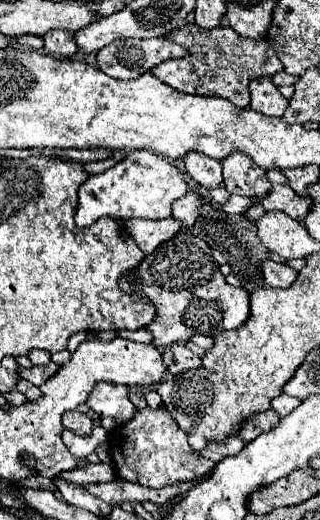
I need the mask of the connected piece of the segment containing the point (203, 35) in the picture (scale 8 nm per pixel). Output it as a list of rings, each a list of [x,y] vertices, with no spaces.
[[[185,24],[183,28],[171,32],[171,38],[185,48],[191,48],[191,56],[187,60],[165,60],[159,64],[153,74],[169,84],[171,88],[185,92],[185,94],[199,94],[199,96],[219,96],[233,102],[239,108],[247,108],[249,98],[249,80],[255,76],[273,76],[283,70],[281,60],[277,58],[271,44],[265,38],[251,40],[235,34],[231,28],[213,28],[201,30],[195,24]]]

